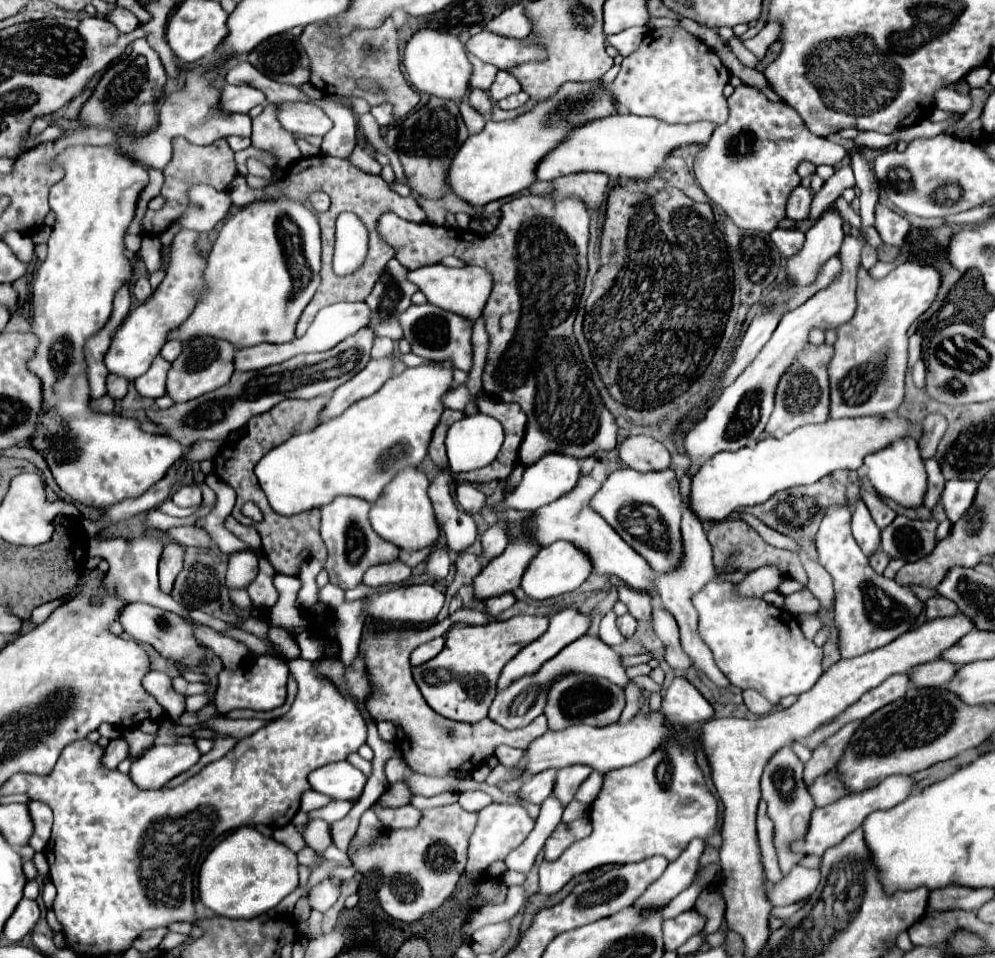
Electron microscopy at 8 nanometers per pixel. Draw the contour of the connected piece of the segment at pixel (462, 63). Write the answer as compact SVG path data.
M417 30L411 40L405 46L403 54L403 66L407 70L409 84L419 90L427 92L439 98L453 98L461 100L469 88L469 76L471 76L471 64L465 54L465 46L461 40L449 32L443 30Z

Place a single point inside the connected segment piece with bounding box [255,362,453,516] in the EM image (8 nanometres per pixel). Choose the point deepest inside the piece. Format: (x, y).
(356, 454)

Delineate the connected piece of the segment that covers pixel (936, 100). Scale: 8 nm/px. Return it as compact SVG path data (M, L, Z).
M939 88L933 94L933 106L949 112L967 112L971 106L971 96L961 96L951 88Z

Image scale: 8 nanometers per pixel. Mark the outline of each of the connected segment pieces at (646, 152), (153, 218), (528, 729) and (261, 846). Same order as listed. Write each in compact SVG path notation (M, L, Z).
M611 114L575 126L565 140L561 140L549 154L545 154L535 170L537 180L557 180L573 172L605 172L611 178L635 178L645 180L657 172L663 158L677 146L707 142L713 126L709 122L699 124L667 124L657 118L633 116L633 114Z
M173 138L173 160L163 170L165 182L161 188L161 194L165 196L167 202L161 210L145 214L143 232L151 234L151 236L159 236L173 220L181 218L181 214L189 206L189 194L187 192L195 184L207 184L207 186L213 186L215 190L223 192L229 188L235 174L237 174L237 166L233 160L233 150L229 150L229 146L227 146L227 140L217 140L209 146L197 146L197 144L187 142L185 138Z
M445 618L443 622L437 622L425 630L415 630L415 628L399 628L399 630L389 630L389 632L373 632L361 640L361 654L367 662L367 670L371 674L371 680L375 684L375 694L371 700L365 704L371 718L375 722L379 720L389 720L397 728L397 746L403 752L405 762L421 772L421 774L431 774L431 776L453 776L455 770L463 766L469 758L475 754L491 754L495 746L507 744L511 748L521 748L525 750L529 742L533 742L537 736L545 734L547 720L545 716L537 716L529 726L517 728L517 730L505 730L503 726L495 724L493 720L485 718L477 724L463 724L463 722L449 722L447 718L441 718L439 714L433 714L429 706L425 706L425 698L421 698L421 692L417 690L417 684L413 682L411 676L411 664L409 664L409 654L417 646L443 636L449 626L451 618Z
M241 826L217 844L199 868L199 898L225 918L255 918L275 908L299 884L297 856L281 842L255 828Z

